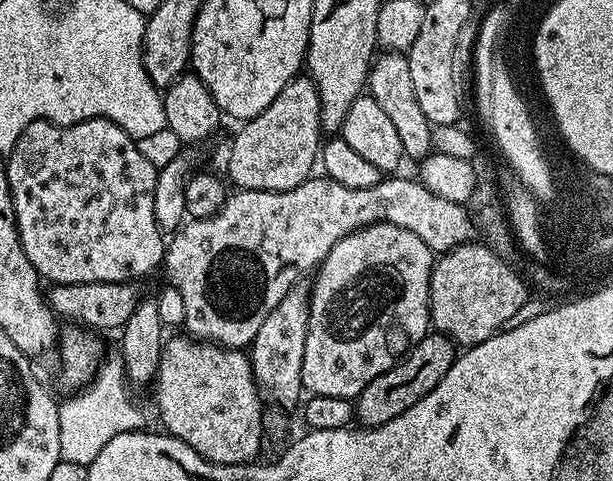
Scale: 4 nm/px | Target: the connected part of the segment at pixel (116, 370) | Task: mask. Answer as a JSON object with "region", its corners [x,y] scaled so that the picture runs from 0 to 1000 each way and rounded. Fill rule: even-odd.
{"region":[[[176,740],[162,763],[153,790],[124,815],[96,844],[98,956],[116,963],[148,967],[165,931],[191,904],[222,898],[235,884],[233,863],[214,830],[215,815],[204,784],[201,748],[196,740]]]}

